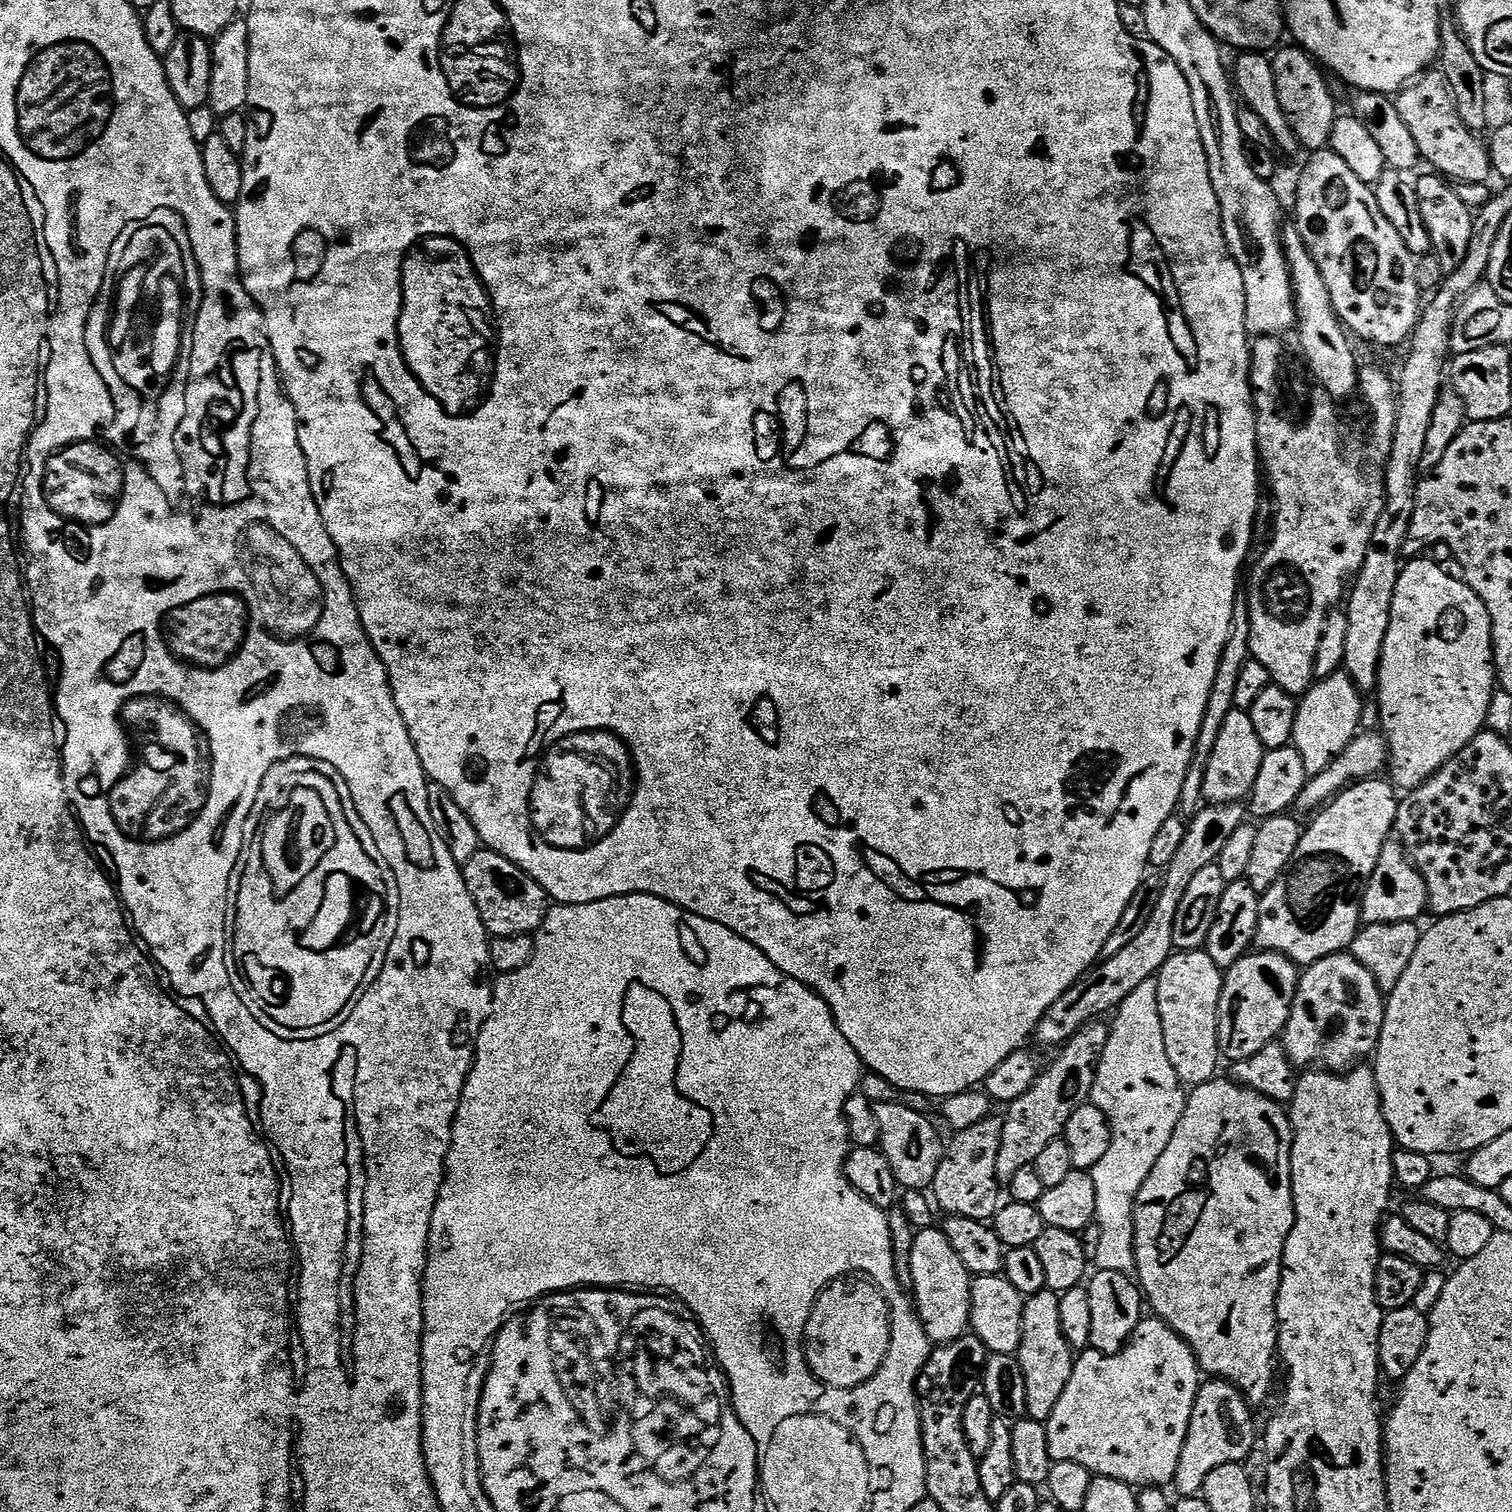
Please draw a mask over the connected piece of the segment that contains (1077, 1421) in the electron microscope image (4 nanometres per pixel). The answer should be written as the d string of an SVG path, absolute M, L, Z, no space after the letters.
M1159 1318L1151 1319L1141 1319L1140 1325L1136 1327L1132 1337L1128 1339L1128 1344L1118 1354L1107 1356L1101 1352L1084 1350L1075 1357L1070 1382L1066 1382L1066 1390L1062 1390L1062 1398L1058 1398L1058 1406L1054 1406L1054 1414L1050 1414L1046 1425L1052 1461L1078 1462L1078 1466L1086 1466L1086 1470L1093 1476L1114 1478L1122 1481L1123 1484L1131 1484L1140 1490L1164 1488L1175 1481L1178 1458L1182 1458L1182 1446L1186 1442L1186 1430L1190 1430L1190 1414L1194 1410L1196 1395L1202 1383L1202 1369L1200 1363L1196 1361L1195 1354L1192 1353L1192 1347L1166 1321Z

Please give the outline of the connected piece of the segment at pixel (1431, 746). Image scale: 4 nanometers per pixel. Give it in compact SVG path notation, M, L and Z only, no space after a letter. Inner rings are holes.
M1412 560L1400 569L1398 586L1390 610L1390 630L1380 659L1380 681L1376 692L1380 696L1380 724L1388 742L1387 771L1397 789L1411 790L1422 786L1458 750L1468 745L1479 732L1485 731L1487 711L1493 693L1497 691L1496 665L1492 663L1492 623L1490 614L1463 580L1450 578L1439 563L1432 560Z

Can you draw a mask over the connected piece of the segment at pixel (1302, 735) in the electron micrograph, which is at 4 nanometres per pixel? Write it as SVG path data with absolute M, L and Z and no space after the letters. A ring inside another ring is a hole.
M1341 670L1330 674L1330 678L1325 680L1316 680L1312 687L1299 697L1296 706L1296 717L1294 718L1294 734L1292 735L1292 744L1302 754L1302 763L1306 766L1309 777L1316 776L1361 731L1360 719L1364 716L1364 704L1362 693L1356 689L1354 682L1348 673Z

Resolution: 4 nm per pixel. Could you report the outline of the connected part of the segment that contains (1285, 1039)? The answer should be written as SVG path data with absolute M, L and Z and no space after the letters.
M1347 951L1339 952L1333 956L1327 956L1317 962L1317 964L1309 964L1303 969L1300 984L1296 987L1294 994L1294 1002L1290 1010L1290 1018L1286 1022L1284 1031L1282 1033L1282 1043L1286 1054L1292 1059L1293 1065L1300 1070L1323 1070L1326 1072L1335 1072L1343 1074L1352 1071L1361 1062L1373 1055L1376 1051L1377 1044L1380 1043L1380 1035L1382 1034L1382 1026L1384 1025L1384 1005L1386 1003L1385 993L1381 992L1380 987L1374 982L1374 976L1370 974L1370 970L1366 970L1366 966L1362 966L1362 962L1358 962Z

